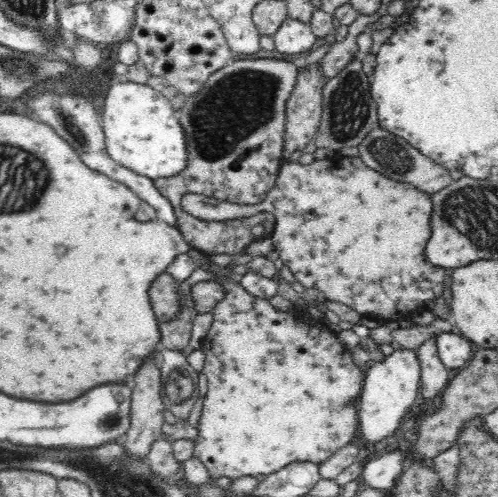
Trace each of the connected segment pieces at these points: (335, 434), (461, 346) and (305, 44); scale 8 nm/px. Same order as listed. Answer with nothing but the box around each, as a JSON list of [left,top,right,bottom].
[[186,247,365,480],[437,330,476,368],[273,15,317,55]]

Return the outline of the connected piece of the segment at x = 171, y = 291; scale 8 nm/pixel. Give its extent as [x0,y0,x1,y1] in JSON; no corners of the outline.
[148,271,179,323]

